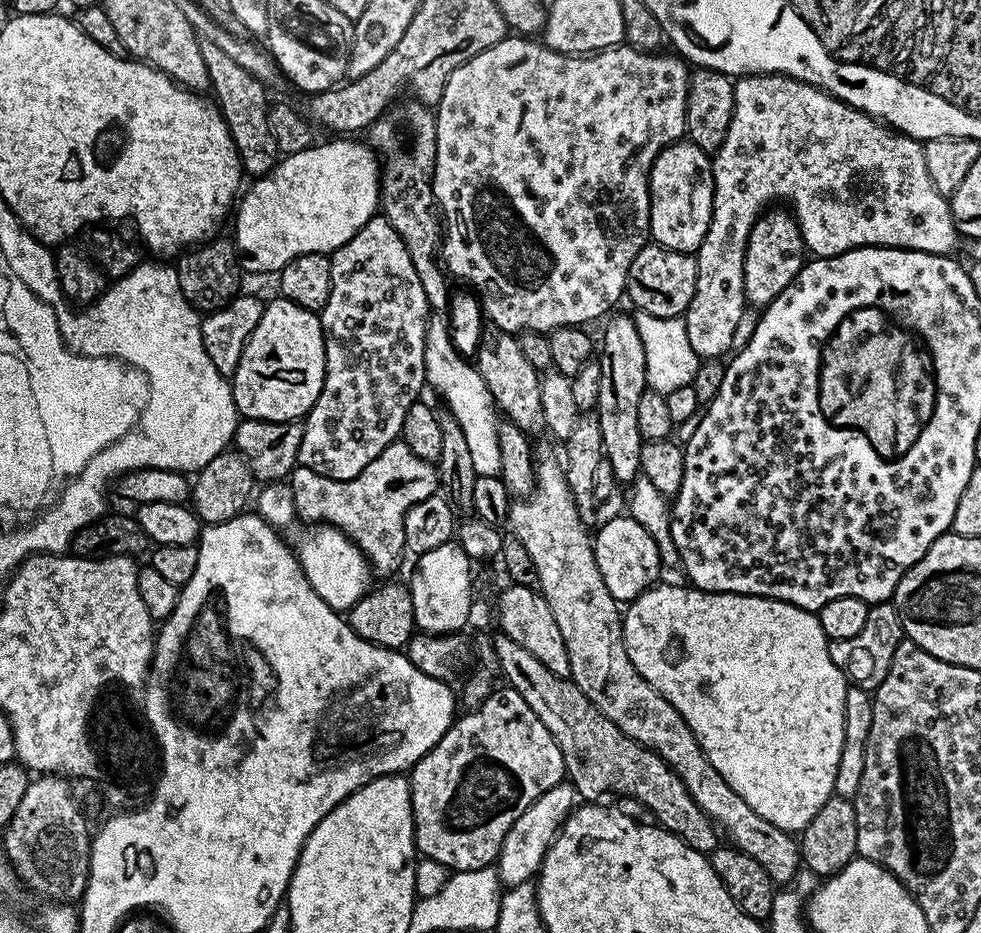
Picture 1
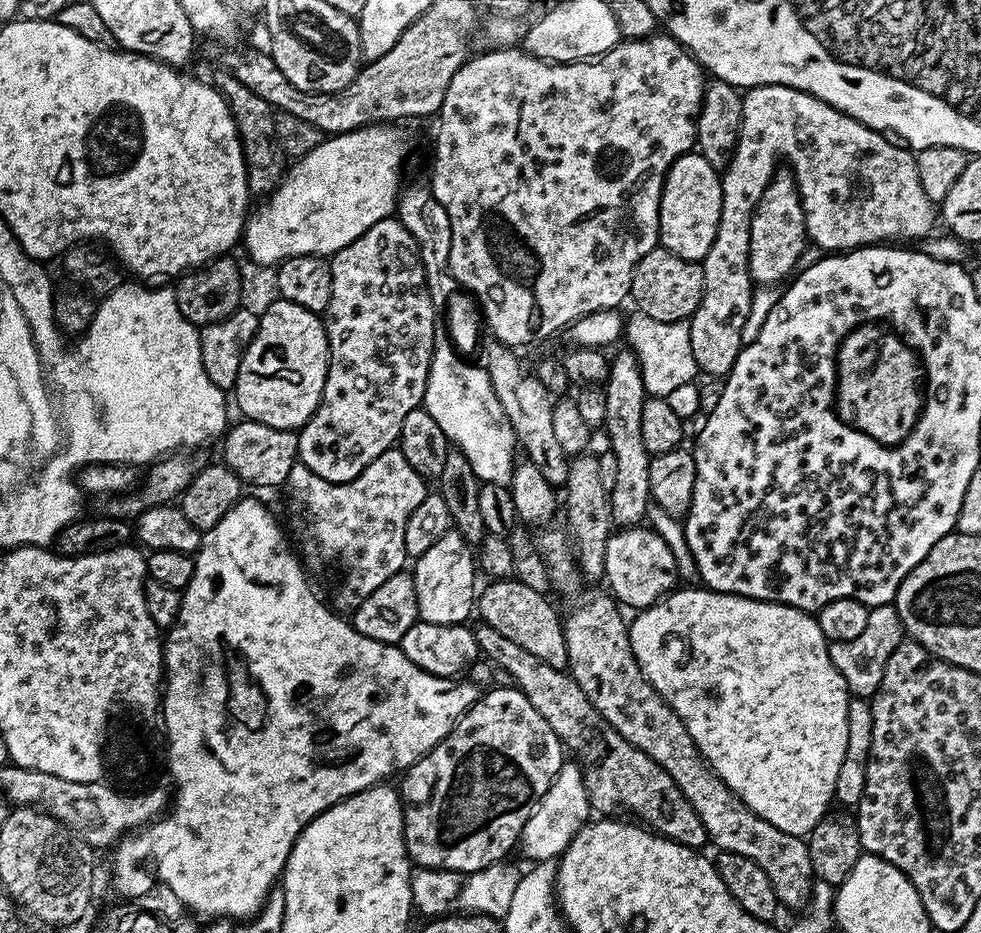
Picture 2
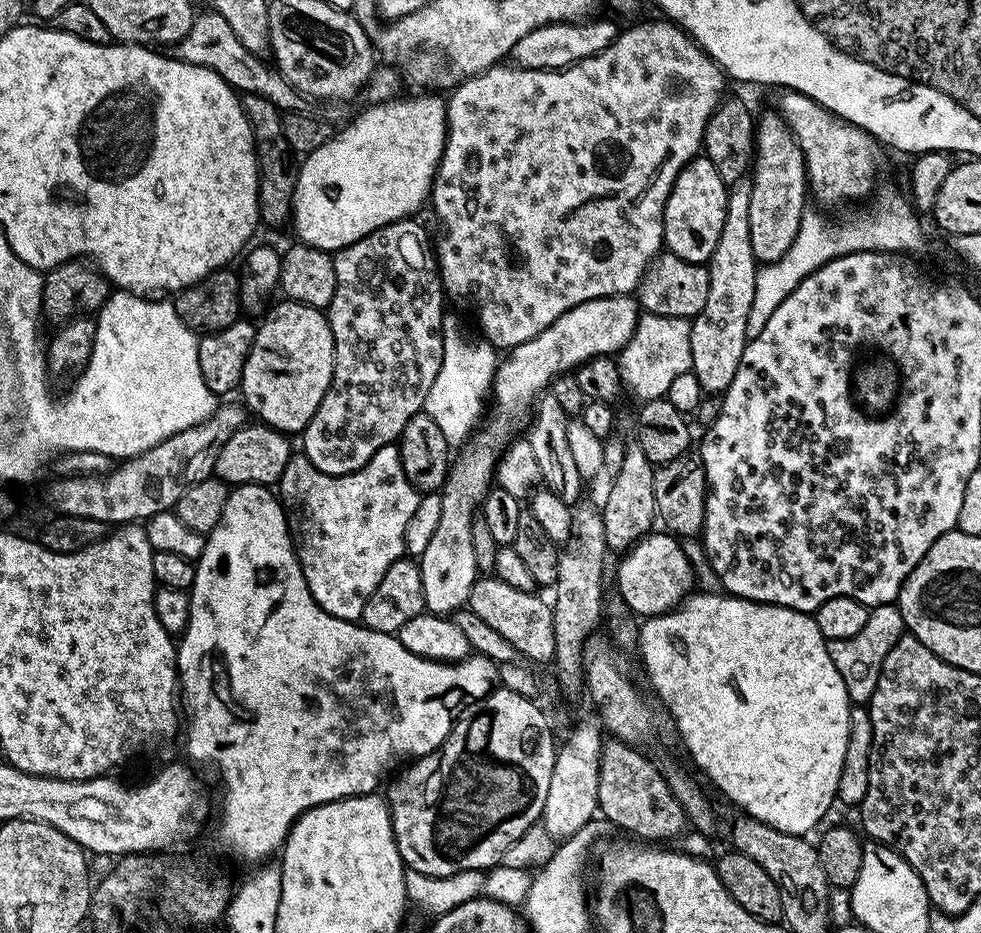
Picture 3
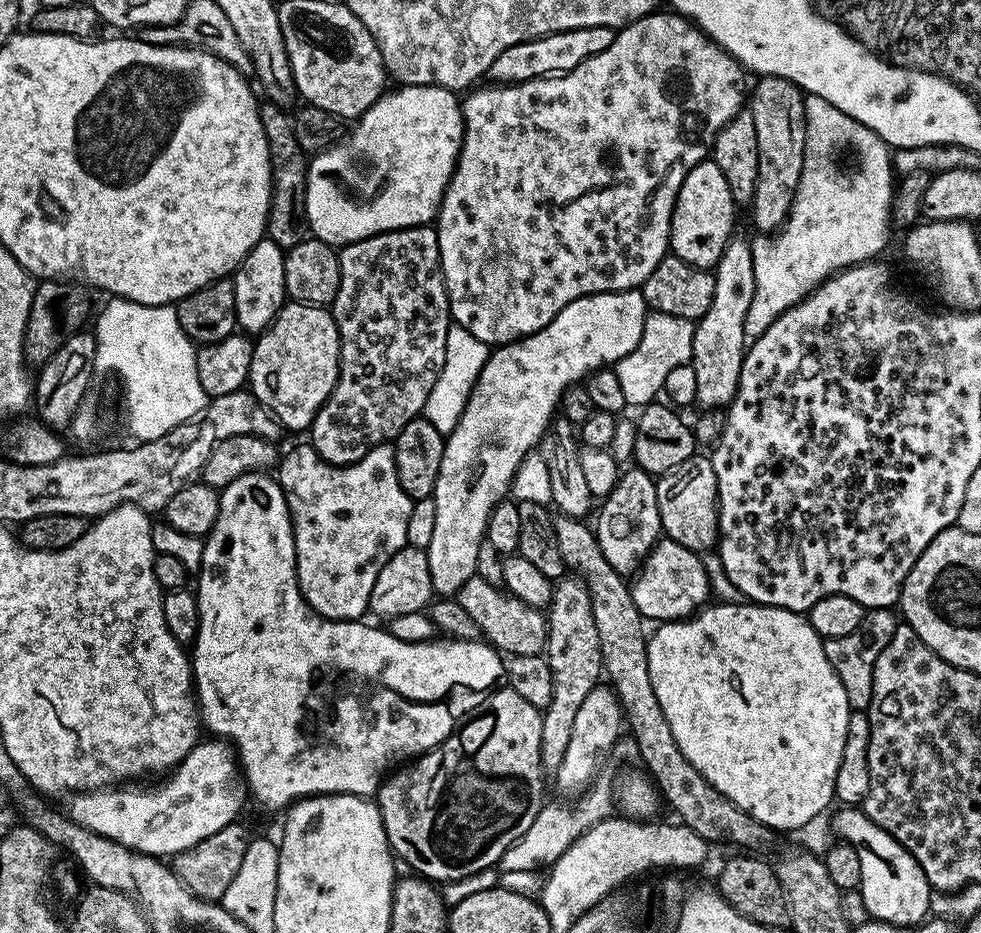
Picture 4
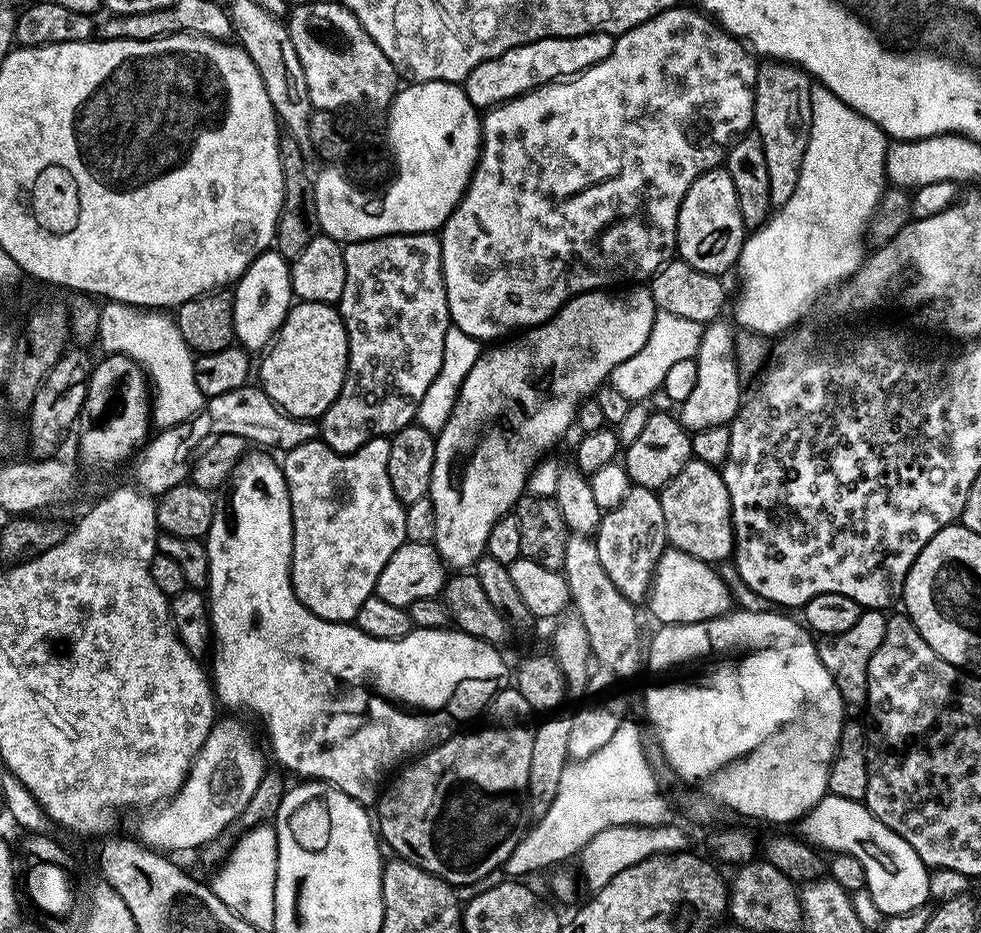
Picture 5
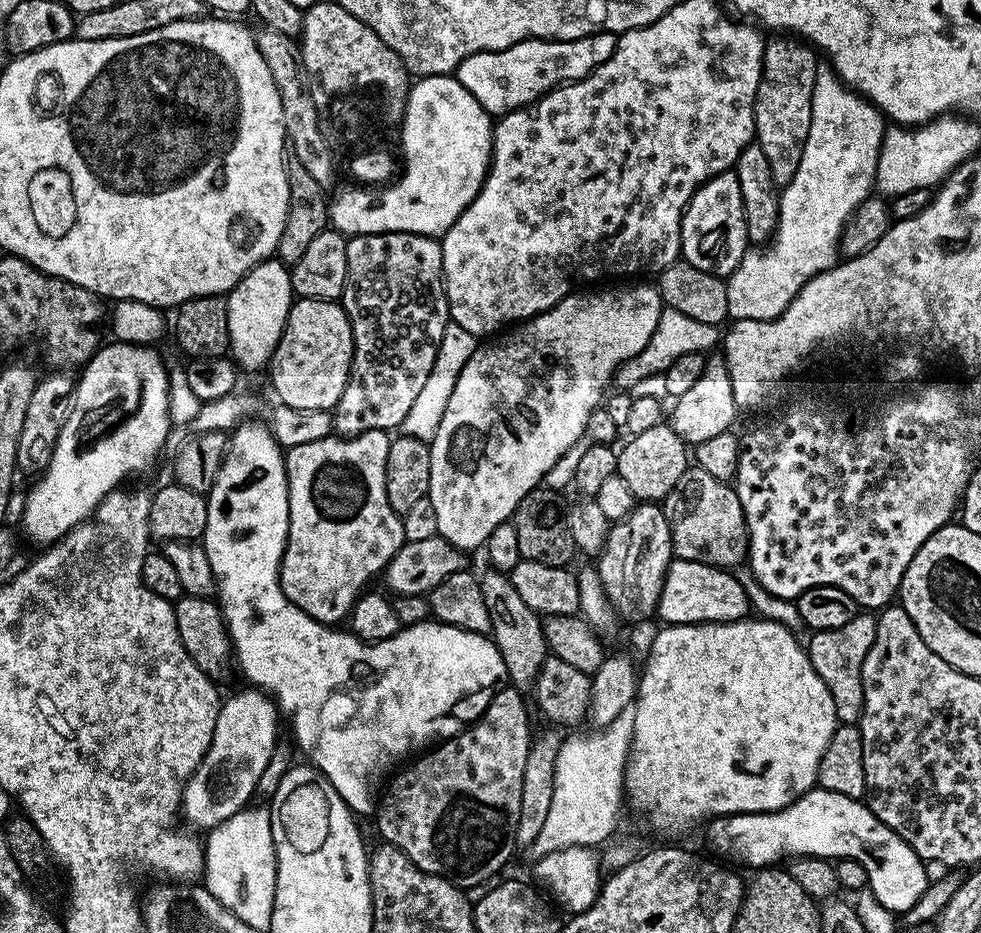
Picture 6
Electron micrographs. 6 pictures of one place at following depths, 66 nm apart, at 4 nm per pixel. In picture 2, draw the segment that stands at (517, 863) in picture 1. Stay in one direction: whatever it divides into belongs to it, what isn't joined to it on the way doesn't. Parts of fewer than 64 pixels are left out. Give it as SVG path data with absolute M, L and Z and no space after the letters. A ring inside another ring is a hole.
M576 762L564 763L558 770L550 790L542 794L538 806L530 814L518 841L519 851L524 851L529 856L529 861L532 862L555 861L563 856L574 834L580 832L580 827L589 823L591 812L592 803L588 801L586 794L584 769Z

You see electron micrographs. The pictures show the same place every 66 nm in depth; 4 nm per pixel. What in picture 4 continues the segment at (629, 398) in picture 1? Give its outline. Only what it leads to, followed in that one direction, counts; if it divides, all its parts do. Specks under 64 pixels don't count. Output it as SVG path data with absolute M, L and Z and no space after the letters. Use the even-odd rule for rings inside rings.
M632 466L619 473L612 493L603 497L604 504L595 513L596 524L594 531L596 541L602 550L602 558L610 562L610 566L621 576L628 578L643 564L648 551L661 539L662 529L660 515L658 514L658 494L656 493L656 480L648 472Z

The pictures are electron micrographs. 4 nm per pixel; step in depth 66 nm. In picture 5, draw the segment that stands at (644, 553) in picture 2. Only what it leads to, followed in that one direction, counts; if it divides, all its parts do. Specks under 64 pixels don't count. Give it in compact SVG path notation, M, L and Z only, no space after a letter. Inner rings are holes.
M669 546L658 558L656 568L652 572L646 607L652 611L657 625L693 624L727 616L733 611L734 601L726 582L722 580L713 565Z

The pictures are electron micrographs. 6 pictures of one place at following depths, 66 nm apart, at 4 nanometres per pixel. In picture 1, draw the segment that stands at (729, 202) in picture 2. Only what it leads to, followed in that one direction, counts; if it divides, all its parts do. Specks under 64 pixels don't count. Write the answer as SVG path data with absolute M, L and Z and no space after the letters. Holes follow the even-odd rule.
M761 74L758 76L742 76L735 81L734 114L730 122L730 130L726 134L726 142L712 156L712 177L714 178L714 206L712 207L712 221L710 230L702 242L699 252L695 253L698 266L698 282L696 293L690 302L686 315L683 317L686 334L690 334L690 346L694 346L697 356L704 360L724 358L733 351L734 334L738 330L740 320L746 315L746 301L744 299L744 259L746 246L750 238L752 227L757 220L769 211L775 200L789 200L791 211L800 225L800 232L804 236L805 249L813 257L837 256L855 248L909 248L912 252L929 252L935 256L946 256L955 253L958 233L956 223L952 217L952 206L949 197L942 195L934 186L930 178L930 170L926 168L926 154L924 145L911 136L903 135L881 121L872 119L865 112L851 108L837 96L831 96L823 88L816 88L813 84L804 84L800 80L792 80L788 76L779 74Z

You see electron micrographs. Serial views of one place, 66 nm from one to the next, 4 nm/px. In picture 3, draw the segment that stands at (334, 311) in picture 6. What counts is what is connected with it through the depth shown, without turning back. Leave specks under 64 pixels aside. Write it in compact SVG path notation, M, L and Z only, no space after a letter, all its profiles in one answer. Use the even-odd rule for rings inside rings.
M287 298L281 301L265 314L264 321L259 321L238 392L244 395L243 403L251 415L256 415L253 417L277 432L300 434L314 418L332 381L334 338L321 309Z

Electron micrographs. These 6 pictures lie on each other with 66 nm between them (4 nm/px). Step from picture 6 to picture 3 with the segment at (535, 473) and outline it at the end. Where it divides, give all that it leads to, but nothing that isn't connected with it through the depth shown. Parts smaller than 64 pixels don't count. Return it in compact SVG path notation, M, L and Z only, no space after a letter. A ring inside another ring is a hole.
M631 295L594 298L566 310L566 314L546 326L542 334L507 349L505 356L508 357L505 360L503 357L497 363L496 376L492 379L494 400L496 396L496 405L493 408L491 405L490 408L492 421L483 425L484 434L479 433L465 443L457 451L461 451L457 456L455 453L440 492L442 519L434 530L434 538L430 538L426 550L418 558L424 606L429 613L451 614L467 605L470 590L478 579L478 569L474 562L472 517L477 515L484 497L493 487L496 465L504 455L505 448L509 447L511 440L508 439L519 430L520 423L522 428L529 419L534 405L547 389L544 387L555 376L568 371L571 373L587 360L619 353L630 342L637 319L638 304Z

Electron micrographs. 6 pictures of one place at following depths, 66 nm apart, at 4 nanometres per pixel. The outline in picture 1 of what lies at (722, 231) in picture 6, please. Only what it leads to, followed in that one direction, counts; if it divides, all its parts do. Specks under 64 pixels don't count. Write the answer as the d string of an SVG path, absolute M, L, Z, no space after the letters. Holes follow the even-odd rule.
M677 142L664 148L652 167L648 179L650 190L650 226L648 231L655 243L664 248L695 254L699 252L712 221L714 178L712 156L697 144Z

